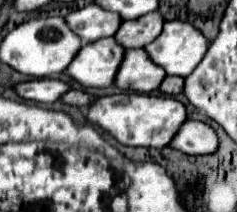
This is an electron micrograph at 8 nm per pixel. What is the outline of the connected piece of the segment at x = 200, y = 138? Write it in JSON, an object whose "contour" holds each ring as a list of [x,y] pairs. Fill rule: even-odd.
{"contour":[[[188,119],[184,125],[180,125],[176,137],[170,141],[170,147],[184,151],[186,155],[206,155],[216,151],[218,137],[210,125]]]}

